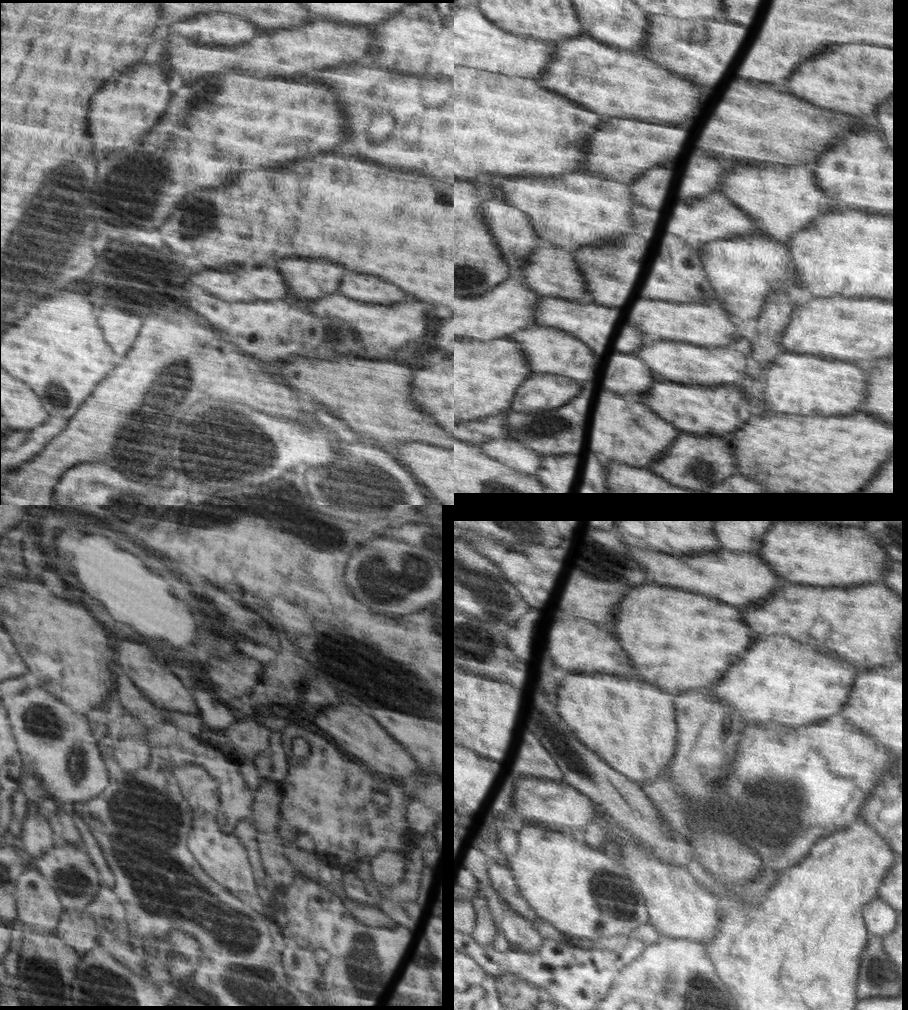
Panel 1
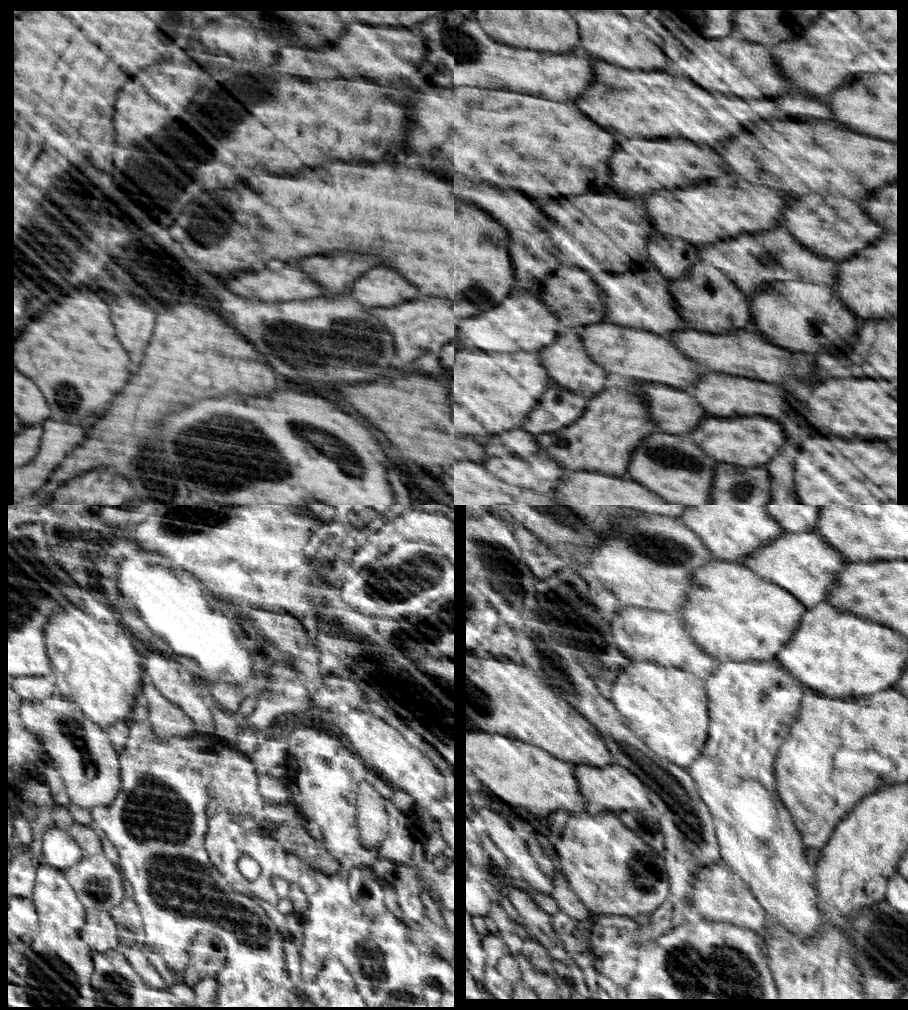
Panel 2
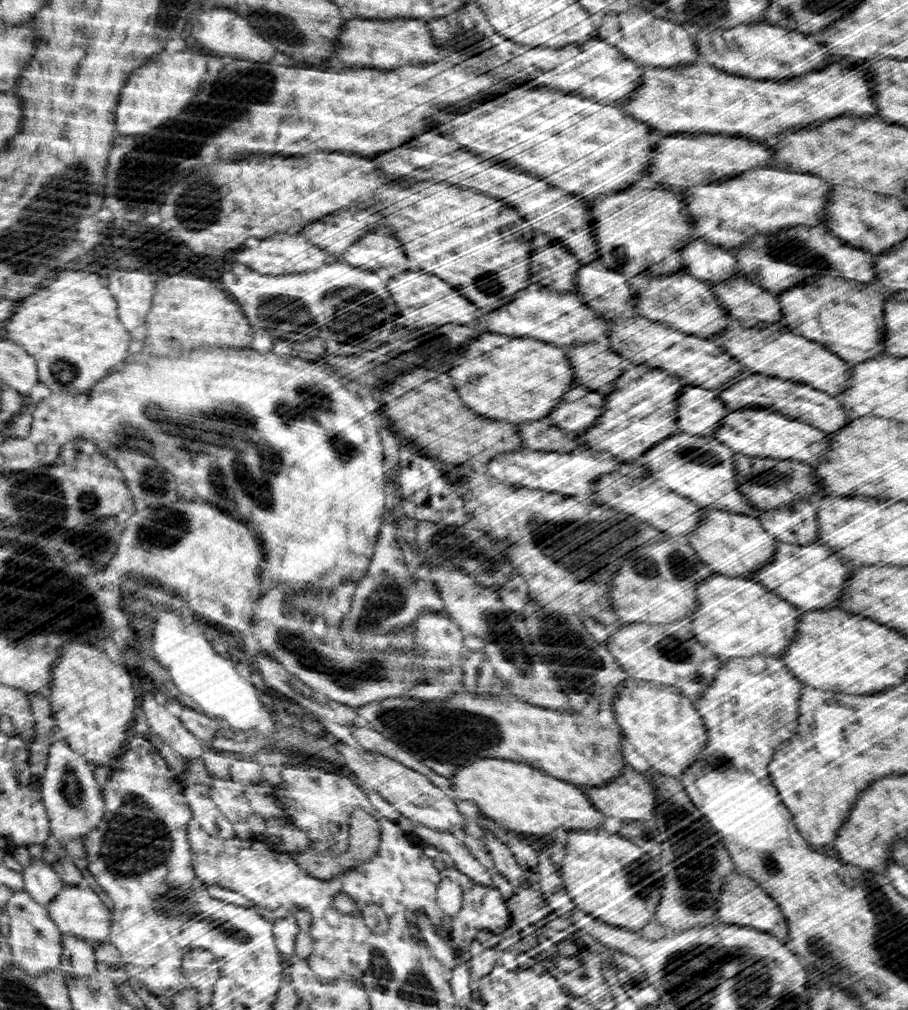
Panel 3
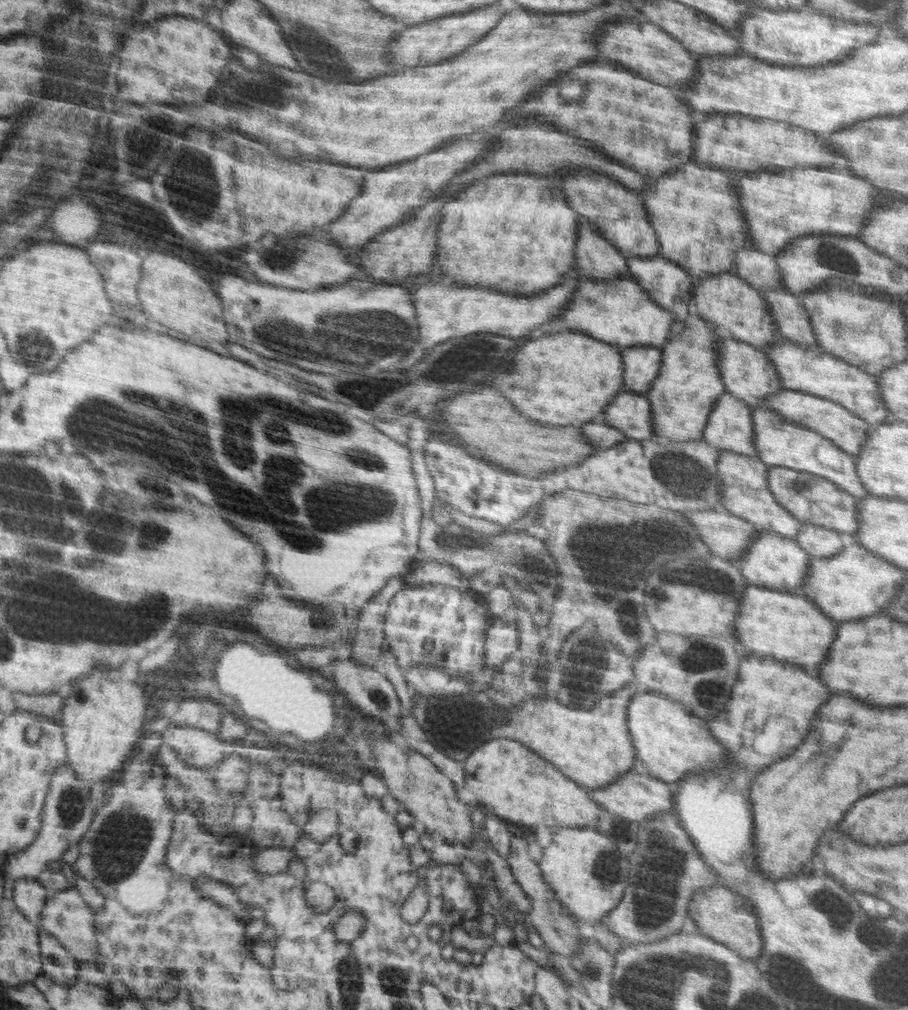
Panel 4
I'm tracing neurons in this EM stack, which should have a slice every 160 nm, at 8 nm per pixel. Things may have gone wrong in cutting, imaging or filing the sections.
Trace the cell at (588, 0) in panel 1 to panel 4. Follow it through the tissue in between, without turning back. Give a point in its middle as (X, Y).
(690, 26)

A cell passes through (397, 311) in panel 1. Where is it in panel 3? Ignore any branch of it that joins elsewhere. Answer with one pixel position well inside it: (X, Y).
(424, 298)

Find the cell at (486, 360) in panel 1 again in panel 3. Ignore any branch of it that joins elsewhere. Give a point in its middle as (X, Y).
(516, 380)

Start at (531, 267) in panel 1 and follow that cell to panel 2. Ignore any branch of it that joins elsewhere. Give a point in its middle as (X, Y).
(570, 292)

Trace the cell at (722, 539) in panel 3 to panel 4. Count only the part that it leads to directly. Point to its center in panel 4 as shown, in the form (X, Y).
(774, 562)

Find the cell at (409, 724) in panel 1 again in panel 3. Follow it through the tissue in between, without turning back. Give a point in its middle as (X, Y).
(521, 798)

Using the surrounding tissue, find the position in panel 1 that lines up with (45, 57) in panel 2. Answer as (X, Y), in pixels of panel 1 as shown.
(35, 50)

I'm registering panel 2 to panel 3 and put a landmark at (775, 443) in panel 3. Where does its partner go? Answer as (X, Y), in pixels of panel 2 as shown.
(775, 456)

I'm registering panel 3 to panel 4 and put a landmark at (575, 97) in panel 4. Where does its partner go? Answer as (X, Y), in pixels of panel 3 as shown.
(557, 128)

